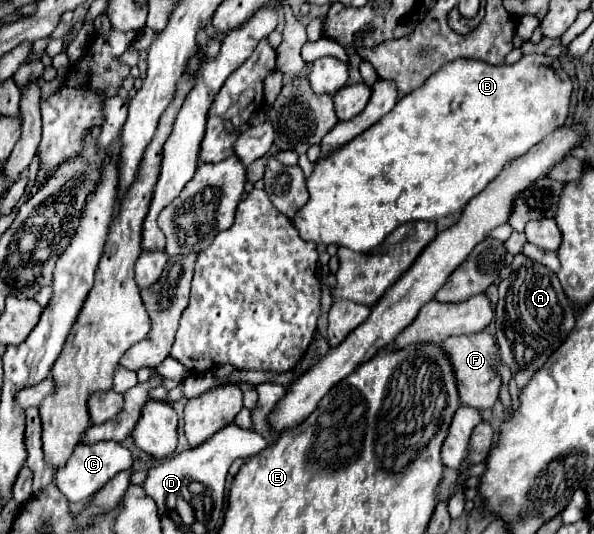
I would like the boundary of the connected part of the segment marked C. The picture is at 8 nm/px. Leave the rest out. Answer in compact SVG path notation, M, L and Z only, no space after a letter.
M99 442L99 444L79 444L67 464L57 472L55 484L65 494L71 504L89 500L99 488L103 488L117 472L131 468L131 452L119 442Z

